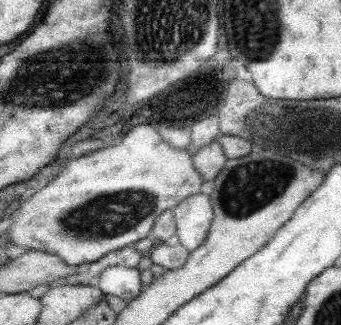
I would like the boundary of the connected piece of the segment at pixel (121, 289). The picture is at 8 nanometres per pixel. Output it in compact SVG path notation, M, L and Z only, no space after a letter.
M115 265L105 269L99 277L98 287L108 295L119 297L125 302L131 302L143 292L138 268L128 268Z

